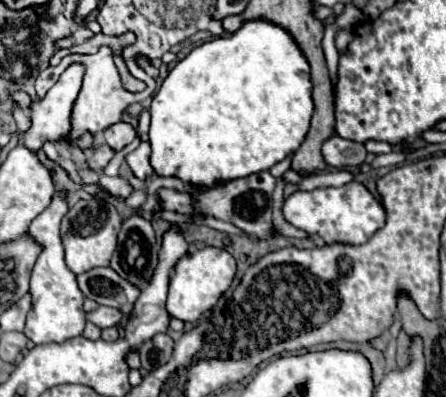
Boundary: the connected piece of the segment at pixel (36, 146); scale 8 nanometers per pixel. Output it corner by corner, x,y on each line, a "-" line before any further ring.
71,64
67,70
59,76
59,80
49,88
45,98
37,98
29,104
29,116
31,116
31,128
21,134
21,144
29,148
31,152
39,152
45,142
67,142
71,134
71,112
73,104
77,100
77,94
81,90
81,80
85,74
83,64

